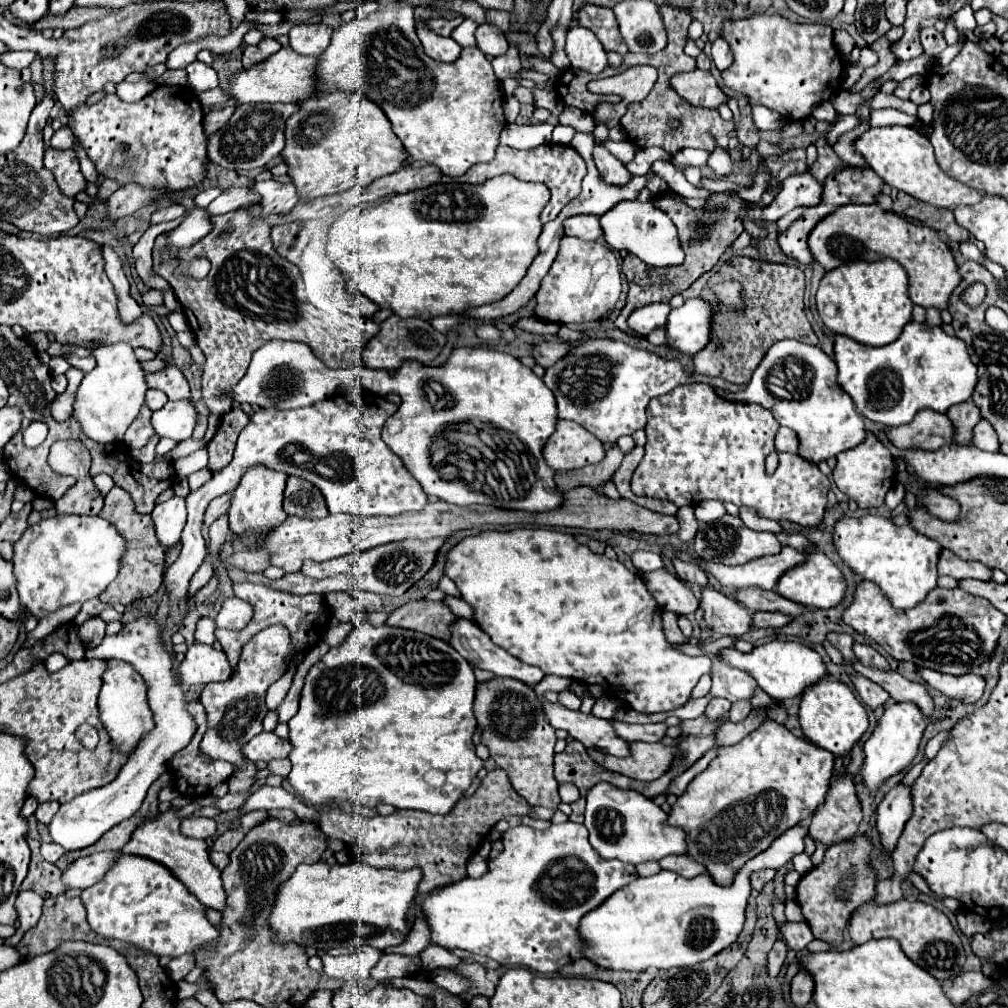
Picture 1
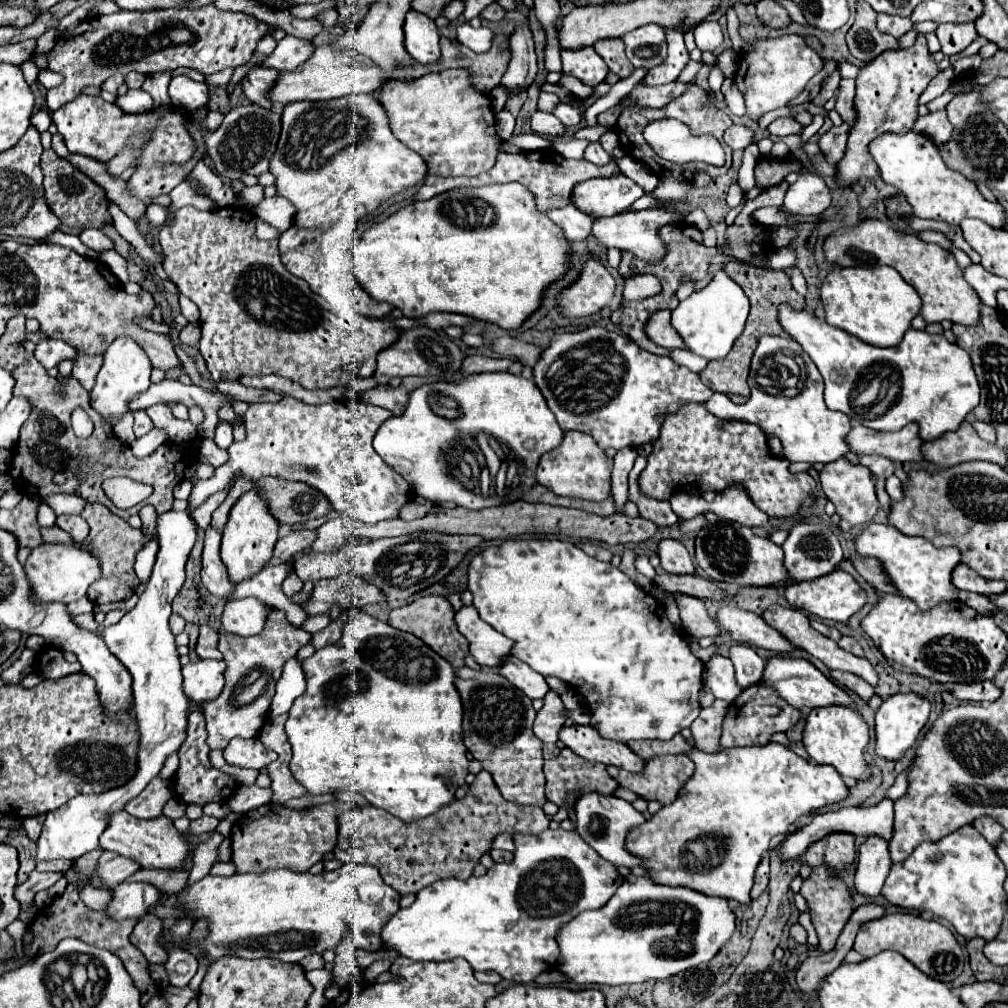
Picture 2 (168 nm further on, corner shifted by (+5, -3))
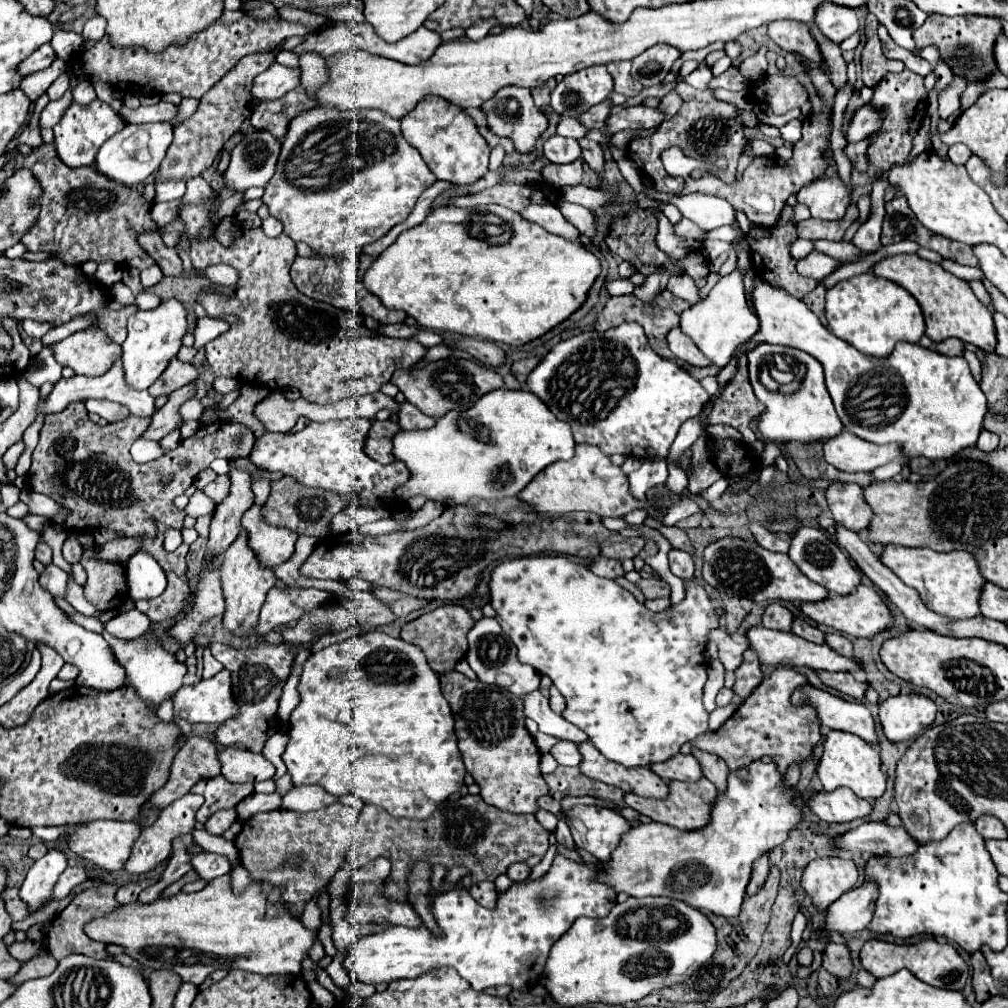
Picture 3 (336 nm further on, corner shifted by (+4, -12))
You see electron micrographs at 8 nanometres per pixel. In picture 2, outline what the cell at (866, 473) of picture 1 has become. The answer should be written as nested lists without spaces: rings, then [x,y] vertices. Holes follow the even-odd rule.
[[[846,456],[840,460],[834,460],[826,464],[820,472],[820,484],[828,500],[836,506],[836,512],[842,516],[840,528],[848,532],[854,526],[868,524],[872,522],[876,510],[878,510],[878,498],[874,490],[874,480],[872,480],[872,470],[864,464],[852,464]]]

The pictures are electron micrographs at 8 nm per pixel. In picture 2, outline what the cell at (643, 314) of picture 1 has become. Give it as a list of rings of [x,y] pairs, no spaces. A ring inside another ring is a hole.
[[[670,310],[654,312],[648,318],[646,326],[644,326],[644,334],[658,346],[664,346],[664,348],[686,348],[682,344],[682,338],[670,326]]]

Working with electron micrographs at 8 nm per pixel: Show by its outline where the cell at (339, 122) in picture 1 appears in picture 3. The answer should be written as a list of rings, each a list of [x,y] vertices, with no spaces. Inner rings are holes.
[[[317,107],[317,109],[301,113],[299,117],[295,117],[295,121],[291,121],[291,129],[287,131],[287,137],[285,137],[285,141],[281,145],[281,155],[279,155],[279,161],[277,161],[277,171],[275,171],[273,179],[267,183],[267,187],[265,187],[263,203],[269,207],[271,217],[275,217],[275,219],[279,219],[283,223],[283,233],[285,235],[289,235],[293,241],[307,243],[319,255],[333,257],[333,255],[343,255],[343,253],[353,251],[353,249],[363,249],[365,245],[369,245],[369,243],[385,237],[391,227],[395,227],[397,223],[405,221],[411,215],[411,211],[413,211],[413,207],[417,203],[417,197],[427,187],[431,187],[435,181],[437,181],[437,177],[429,171],[429,167],[421,159],[419,151],[403,139],[403,135],[401,135],[401,123],[397,119],[393,119],[391,115],[387,115],[383,111],[373,111],[373,109],[339,111],[335,107]]]

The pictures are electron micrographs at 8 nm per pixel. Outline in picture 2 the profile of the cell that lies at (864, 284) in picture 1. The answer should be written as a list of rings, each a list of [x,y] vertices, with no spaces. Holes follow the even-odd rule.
[[[890,266],[834,268],[820,286],[826,322],[872,346],[896,346],[920,310],[918,292]]]

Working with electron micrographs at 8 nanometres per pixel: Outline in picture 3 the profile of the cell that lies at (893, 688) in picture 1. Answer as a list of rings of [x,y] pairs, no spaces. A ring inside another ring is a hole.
[[[769,603],[763,611],[763,627],[767,627],[767,629],[789,631],[791,621],[793,621],[793,613],[779,603]]]

